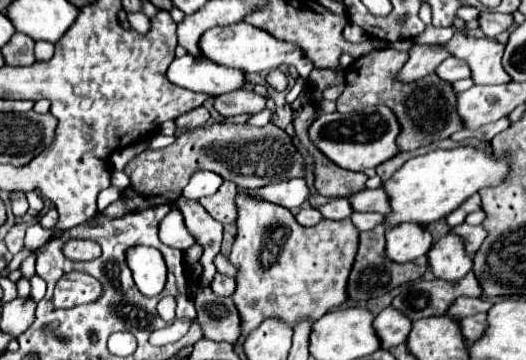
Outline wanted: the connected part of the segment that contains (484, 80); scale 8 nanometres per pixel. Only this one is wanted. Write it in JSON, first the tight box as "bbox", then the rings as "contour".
{"bbox":[445,34,509,84],"contour":[[[455,34],[445,48],[465,60],[473,70],[473,80],[477,84],[505,84],[509,82],[509,74],[501,66],[501,56],[505,46],[491,38],[473,38],[465,34]]]}

